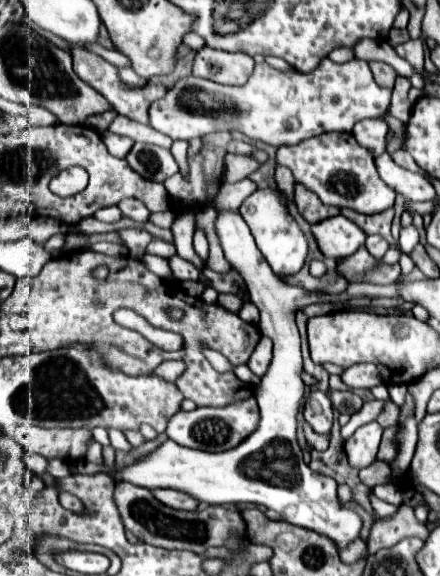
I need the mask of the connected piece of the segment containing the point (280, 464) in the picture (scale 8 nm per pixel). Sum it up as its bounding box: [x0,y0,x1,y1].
[70,210,398,546]

